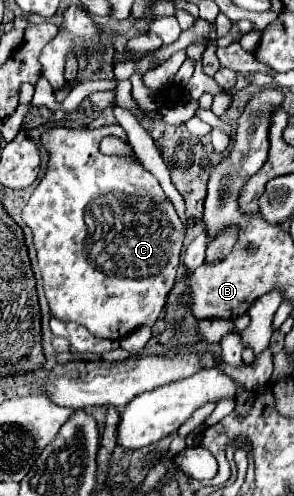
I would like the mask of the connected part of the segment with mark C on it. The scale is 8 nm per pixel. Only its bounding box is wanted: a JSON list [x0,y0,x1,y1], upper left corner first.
[22,124,186,340]

